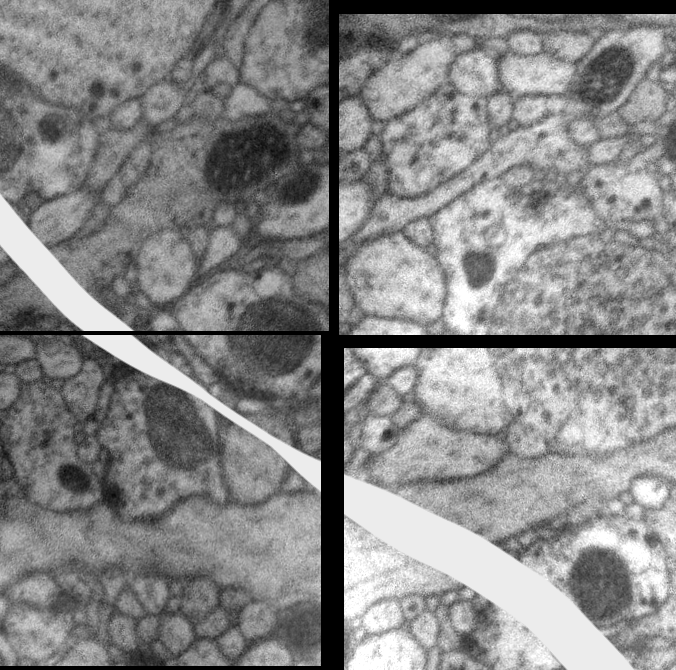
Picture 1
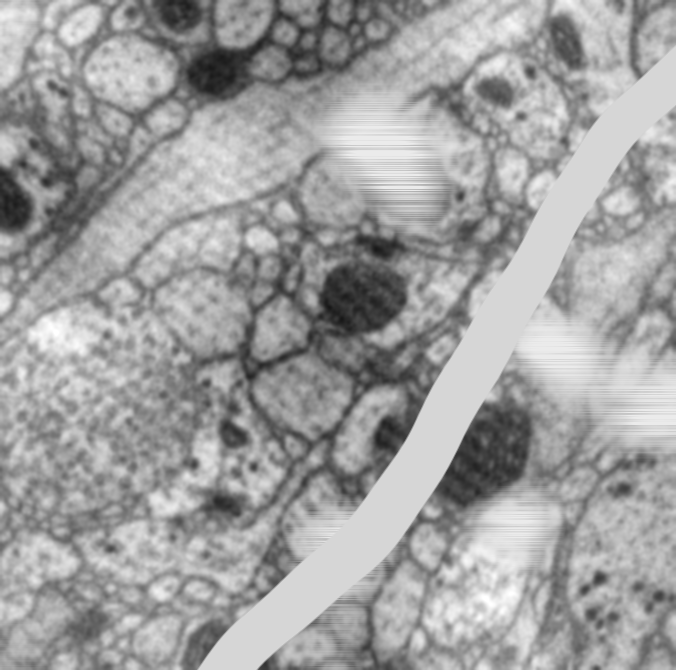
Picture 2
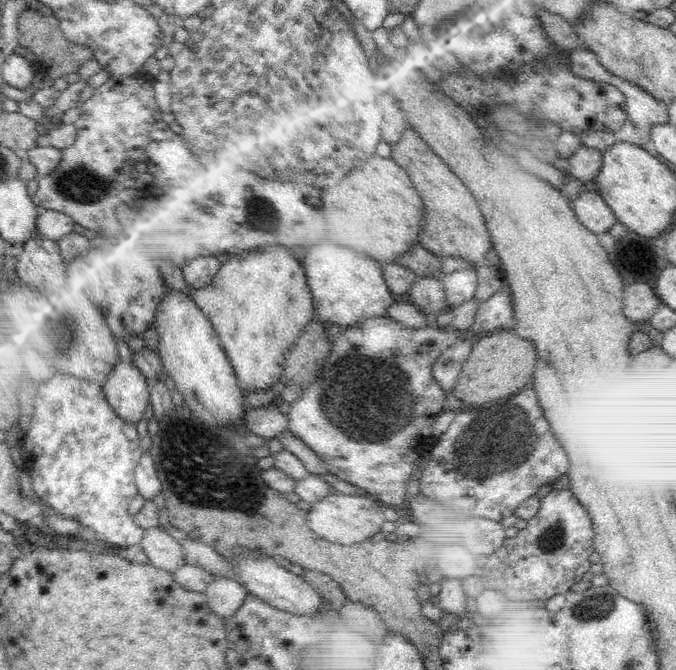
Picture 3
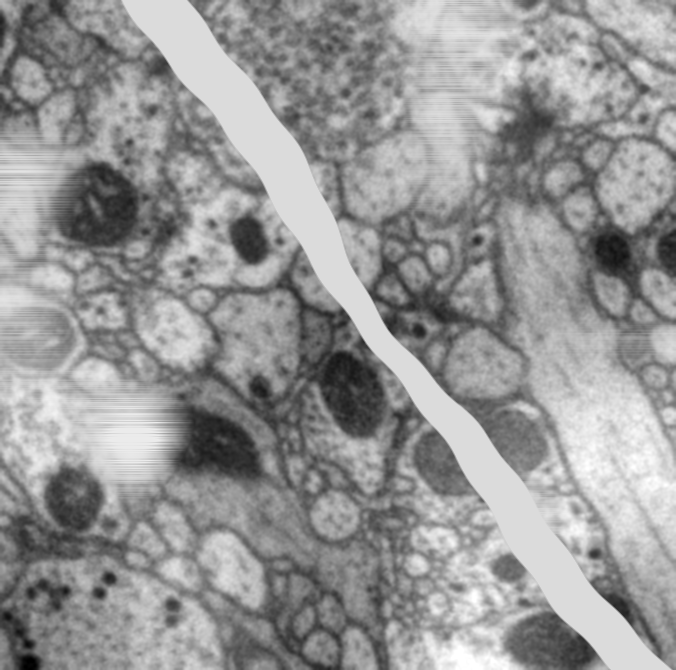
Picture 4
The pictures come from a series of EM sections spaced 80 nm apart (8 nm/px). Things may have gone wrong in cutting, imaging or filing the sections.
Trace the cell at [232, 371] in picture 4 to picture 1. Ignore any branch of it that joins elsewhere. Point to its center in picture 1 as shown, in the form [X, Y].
[393, 277]

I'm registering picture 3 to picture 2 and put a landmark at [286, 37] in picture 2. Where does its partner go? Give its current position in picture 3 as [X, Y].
[662, 325]

